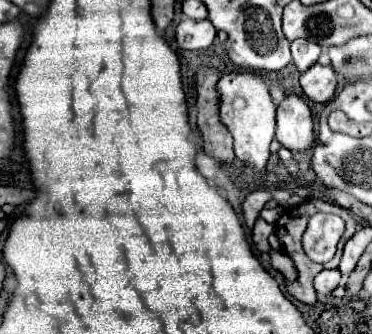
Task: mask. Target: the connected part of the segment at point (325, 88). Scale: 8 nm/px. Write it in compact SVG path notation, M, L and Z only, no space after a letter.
M314 63L300 77L300 87L304 95L314 103L328 103L336 93L336 73L330 65Z

